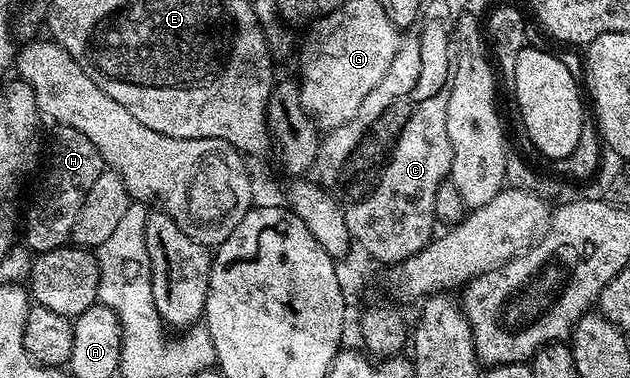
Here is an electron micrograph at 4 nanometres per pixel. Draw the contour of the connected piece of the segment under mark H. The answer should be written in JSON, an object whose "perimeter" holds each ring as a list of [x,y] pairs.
{"perimeter":[[[58,125],[53,134],[53,143],[48,143],[49,163],[45,166],[45,175],[41,178],[41,187],[37,195],[23,210],[23,245],[34,255],[51,252],[55,248],[66,245],[73,237],[75,220],[79,220],[79,208],[83,208],[83,200],[87,192],[91,192],[91,184],[99,180],[99,176],[107,169],[105,161],[99,156],[99,148],[70,126]]]}

